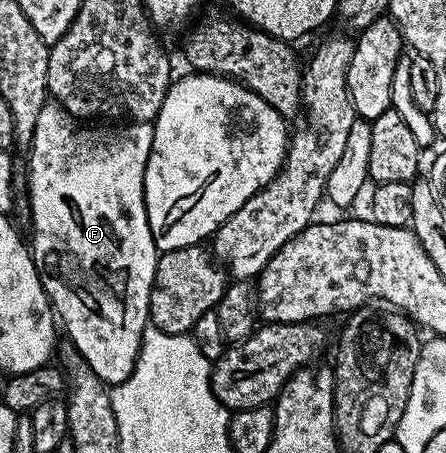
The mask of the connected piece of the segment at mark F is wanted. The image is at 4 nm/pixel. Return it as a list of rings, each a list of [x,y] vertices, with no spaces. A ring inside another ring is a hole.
[[[49,102],[38,114],[34,126],[34,138],[28,152],[28,164],[26,163],[26,175],[28,187],[26,195],[28,198],[27,211],[32,212],[32,240],[30,239],[30,251],[32,260],[40,272],[40,281],[48,295],[55,315],[59,323],[68,331],[67,339],[86,358],[90,370],[98,379],[109,386],[121,384],[136,365],[136,359],[140,353],[140,343],[144,337],[145,328],[149,327],[148,303],[150,302],[150,290],[154,282],[154,270],[156,269],[156,258],[158,249],[154,238],[150,234],[150,222],[144,205],[144,171],[148,165],[148,159],[152,153],[154,142],[154,130],[148,122],[128,122],[123,126],[80,126],[84,128],[72,128],[74,117],[59,103]]]

